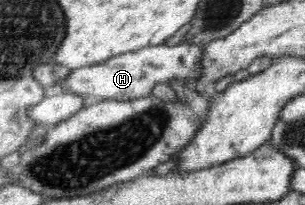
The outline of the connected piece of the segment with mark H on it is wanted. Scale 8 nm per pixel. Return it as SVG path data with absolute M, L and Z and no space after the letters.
M180 41L174 46L152 45L138 51L110 58L101 64L73 69L63 81L63 89L94 101L96 97L106 100L134 100L150 98L152 86L157 83L169 83L172 79L192 85L201 73L201 51L204 45Z

